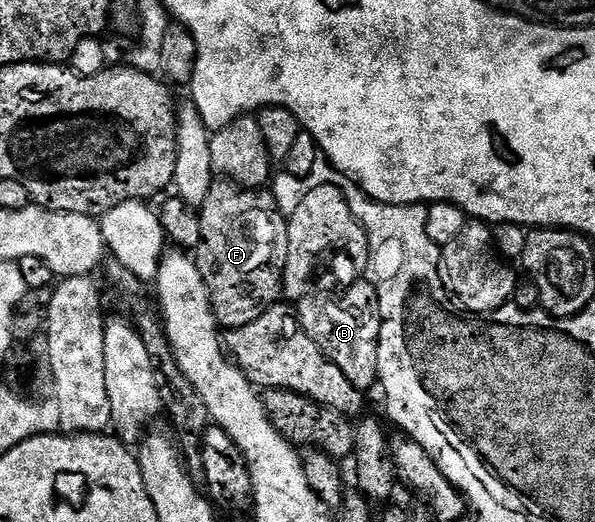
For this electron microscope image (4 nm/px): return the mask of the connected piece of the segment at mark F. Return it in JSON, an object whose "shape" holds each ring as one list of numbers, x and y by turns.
{"shape":[[227,181,213,182,210,193,206,193,206,201,198,209,198,214,200,244,196,246,194,262,208,290,212,312,221,328,242,329,250,325,250,321,258,321,258,317,262,317,262,313,266,313,271,307,277,306,281,298,286,257,290,249,288,220,276,208,271,194,260,189,238,187]]}

